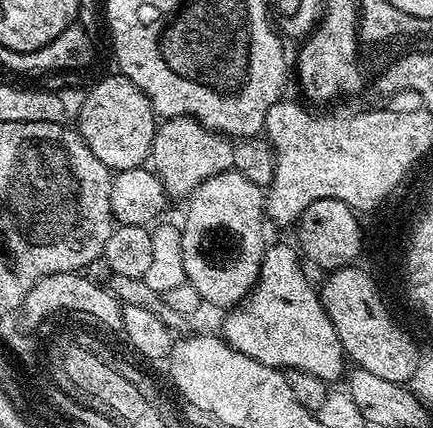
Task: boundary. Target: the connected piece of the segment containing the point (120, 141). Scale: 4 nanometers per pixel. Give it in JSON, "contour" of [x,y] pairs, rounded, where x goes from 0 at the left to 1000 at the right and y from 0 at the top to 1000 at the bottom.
{"contour":[[[282,171],[247,175],[219,206],[192,224],[182,257],[178,304],[206,348],[259,402],[328,390],[349,360],[349,332],[358,318],[363,271],[349,238]]]}

